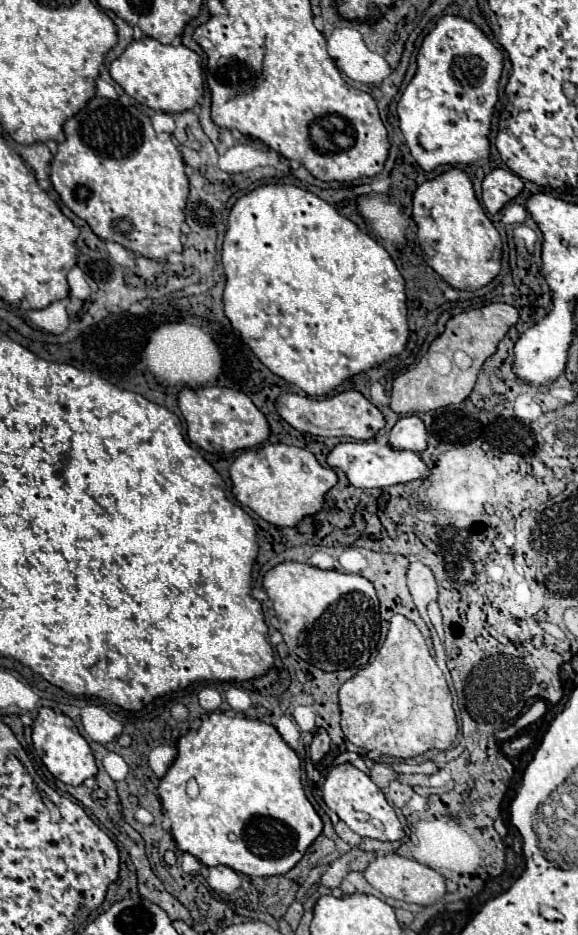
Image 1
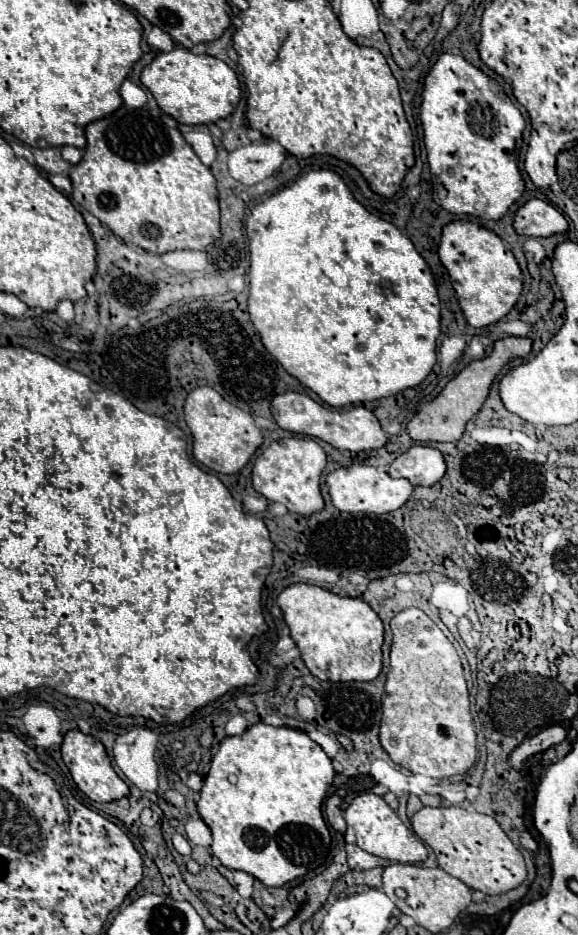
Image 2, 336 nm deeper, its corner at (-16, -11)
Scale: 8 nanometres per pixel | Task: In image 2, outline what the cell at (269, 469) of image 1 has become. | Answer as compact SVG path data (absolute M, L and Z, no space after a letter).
M294 435L274 441L264 449L252 465L252 485L268 501L282 503L290 513L300 517L310 517L324 509L324 499L320 493L320 475L326 467L326 453L312 438Z

